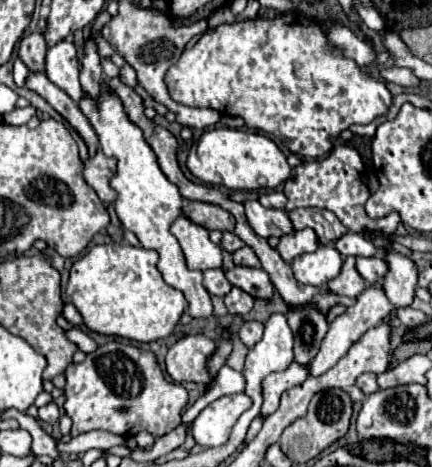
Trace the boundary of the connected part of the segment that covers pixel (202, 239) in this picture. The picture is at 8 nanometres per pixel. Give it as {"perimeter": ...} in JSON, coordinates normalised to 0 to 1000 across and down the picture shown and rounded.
{"perimeter":[[[421,458],[403,471],[394,497],[417,518],[440,578],[472,582],[486,574],[514,574],[514,531],[481,510],[481,493],[472,484],[440,475],[440,467]]]}

